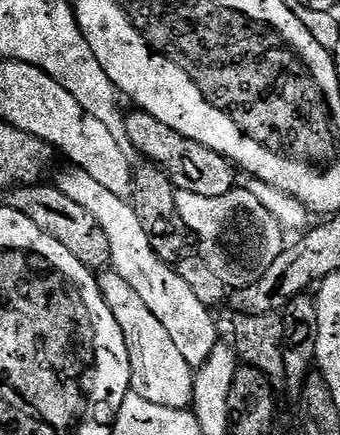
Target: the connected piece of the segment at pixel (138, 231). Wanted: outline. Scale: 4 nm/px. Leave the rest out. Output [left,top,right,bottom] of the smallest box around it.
[56,166,220,366]

